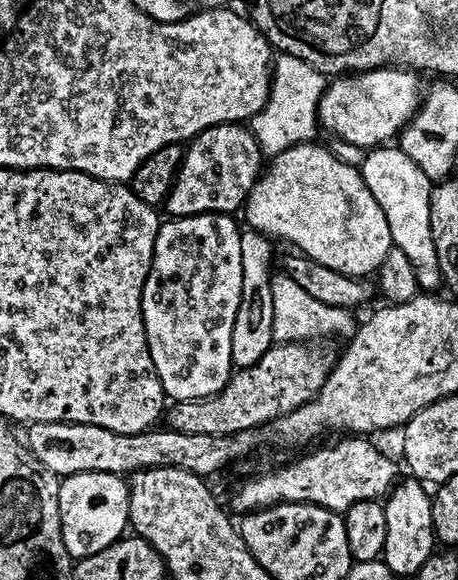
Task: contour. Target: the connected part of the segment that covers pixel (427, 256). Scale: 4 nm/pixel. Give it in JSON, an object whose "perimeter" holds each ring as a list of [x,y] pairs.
{"perimeter":[[[381,144],[369,149],[365,154],[368,155],[365,156],[364,163],[359,163],[358,169],[366,188],[370,188],[370,196],[378,200],[378,208],[382,208],[386,216],[386,224],[390,224],[392,244],[402,248],[402,252],[406,252],[406,257],[410,259],[410,264],[414,264],[414,276],[418,276],[421,291],[439,291],[442,279],[438,268],[438,252],[434,252],[434,236],[430,232],[430,200],[432,199],[433,179],[428,178],[426,172],[422,172],[422,168],[418,168],[418,164],[414,164],[414,160],[410,160],[410,156],[406,156],[406,152],[402,152],[395,145]]]}

